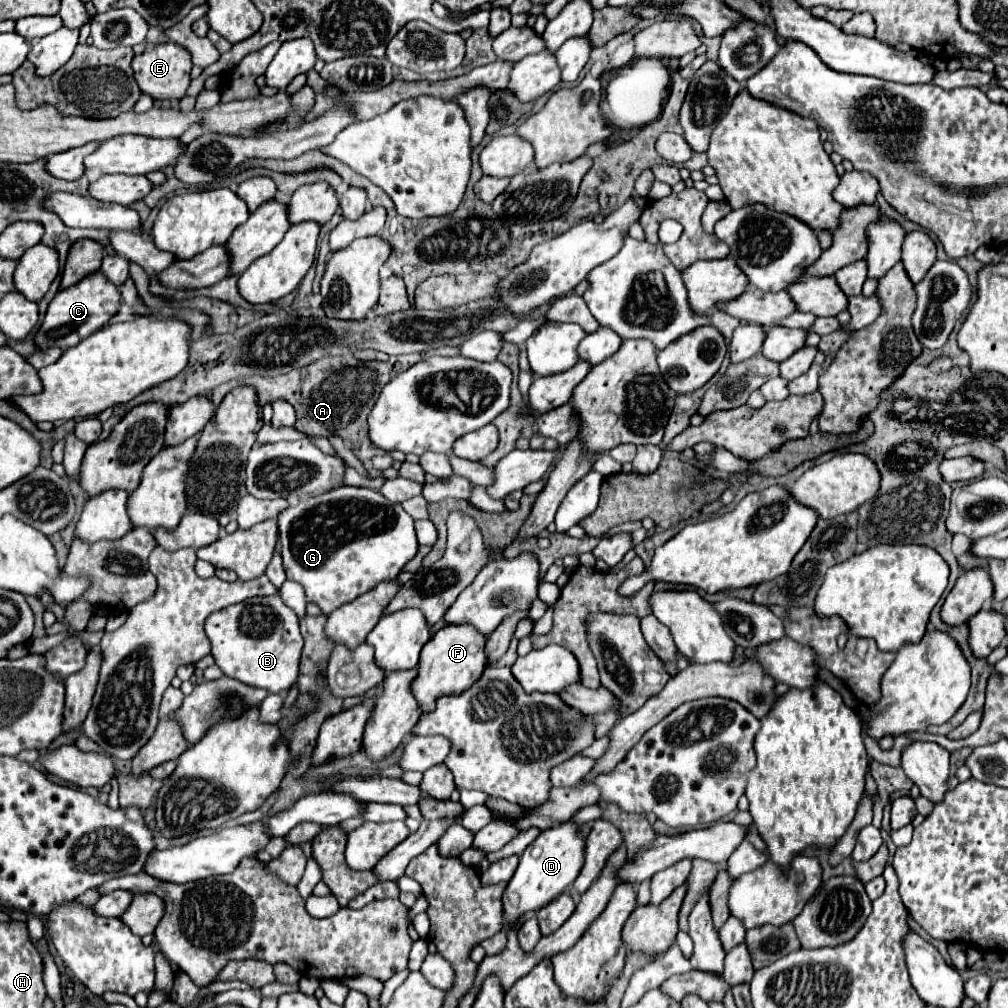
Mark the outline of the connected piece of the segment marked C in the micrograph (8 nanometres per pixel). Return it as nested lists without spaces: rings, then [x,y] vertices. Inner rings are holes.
[[[97,270],[89,276],[85,276],[81,282],[77,282],[71,288],[61,290],[49,304],[47,310],[47,318],[43,320],[39,332],[35,334],[35,344],[45,350],[51,346],[57,346],[61,350],[75,346],[77,342],[81,342],[83,338],[87,338],[89,334],[97,332],[99,328],[103,328],[121,308],[121,292],[119,288],[107,280],[107,276]]]

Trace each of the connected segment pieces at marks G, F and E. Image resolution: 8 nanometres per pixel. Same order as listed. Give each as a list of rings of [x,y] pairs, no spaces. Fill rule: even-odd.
[[[341,486],[319,496],[311,496],[291,504],[281,512],[279,520],[279,540],[283,568],[289,580],[303,584],[307,602],[315,602],[325,614],[331,614],[339,606],[355,600],[357,596],[369,592],[383,580],[393,580],[399,576],[403,566],[417,554],[417,538],[413,528],[413,518],[401,508],[385,500],[375,490]]]
[[[449,624],[433,634],[433,638],[423,646],[419,676],[413,680],[413,694],[419,700],[423,712],[433,710],[439,696],[459,694],[479,680],[481,672],[487,668],[485,640],[487,638],[469,624]]]
[[[173,42],[145,48],[145,52],[141,56],[133,58],[133,72],[135,72],[135,80],[141,88],[141,92],[151,96],[157,102],[185,98],[189,82],[191,82],[191,76],[189,76],[191,66],[193,66],[191,64],[191,54],[185,48],[181,48]]]

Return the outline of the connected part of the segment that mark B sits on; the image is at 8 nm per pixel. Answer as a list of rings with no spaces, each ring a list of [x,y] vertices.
[[[279,592],[213,612],[205,620],[205,634],[211,642],[211,656],[225,676],[271,694],[287,694],[297,682],[303,636],[299,634],[297,614],[283,604]]]

